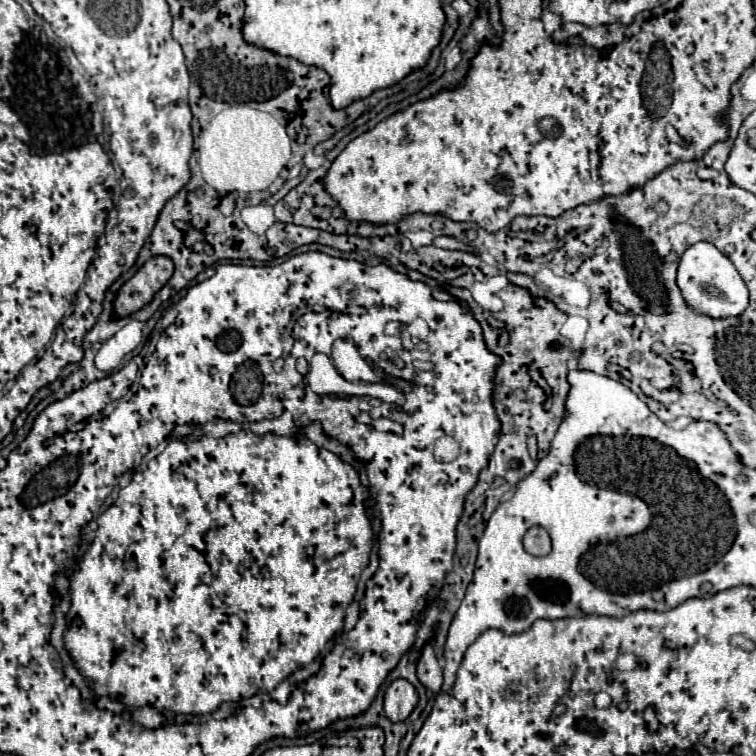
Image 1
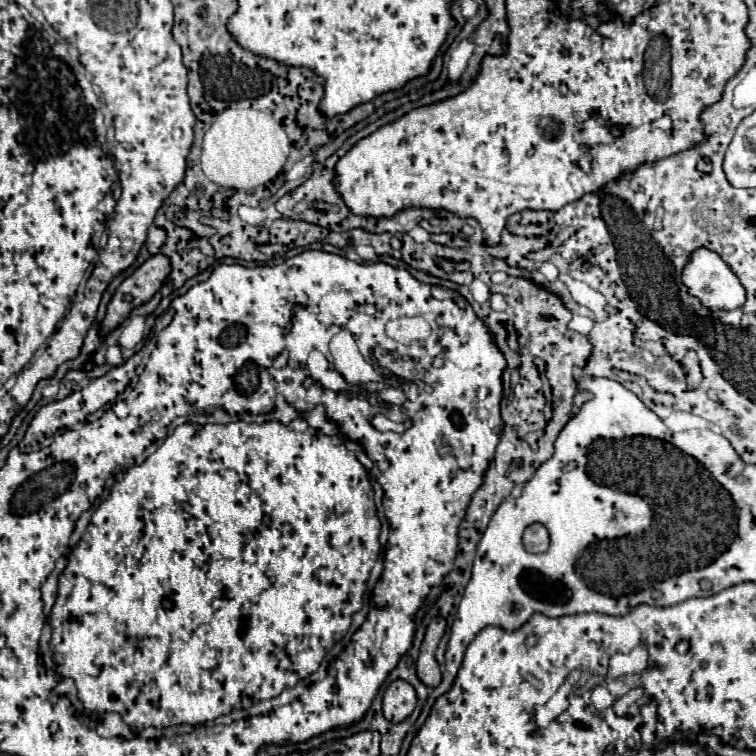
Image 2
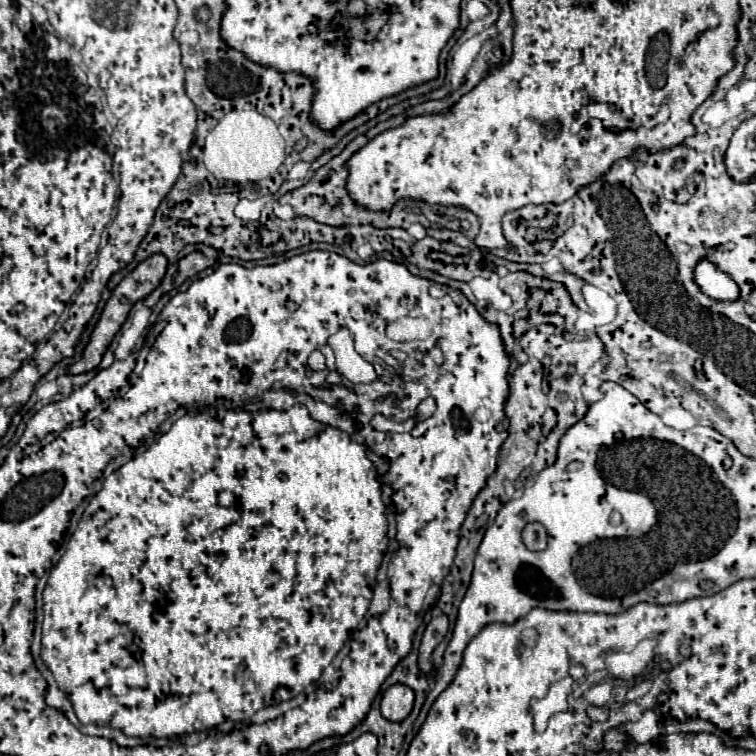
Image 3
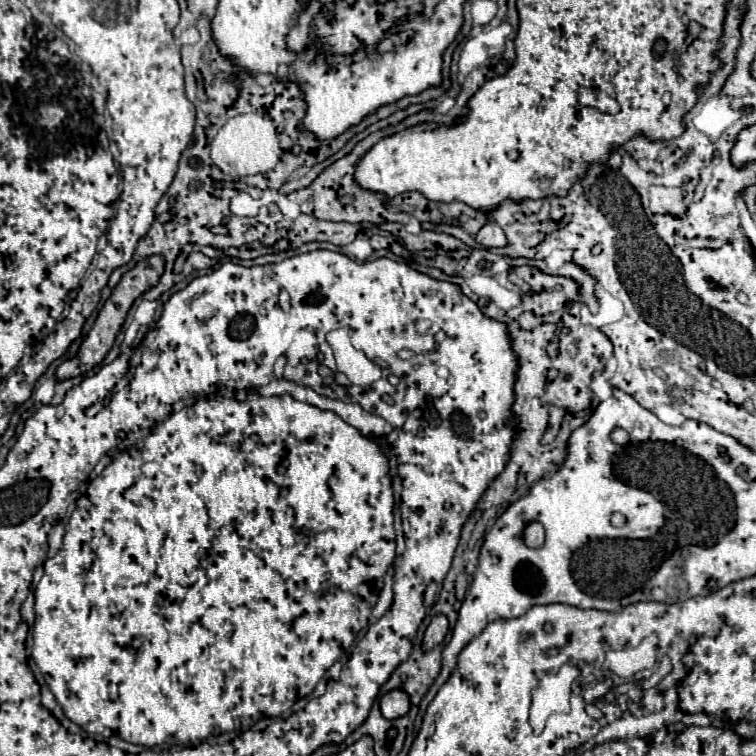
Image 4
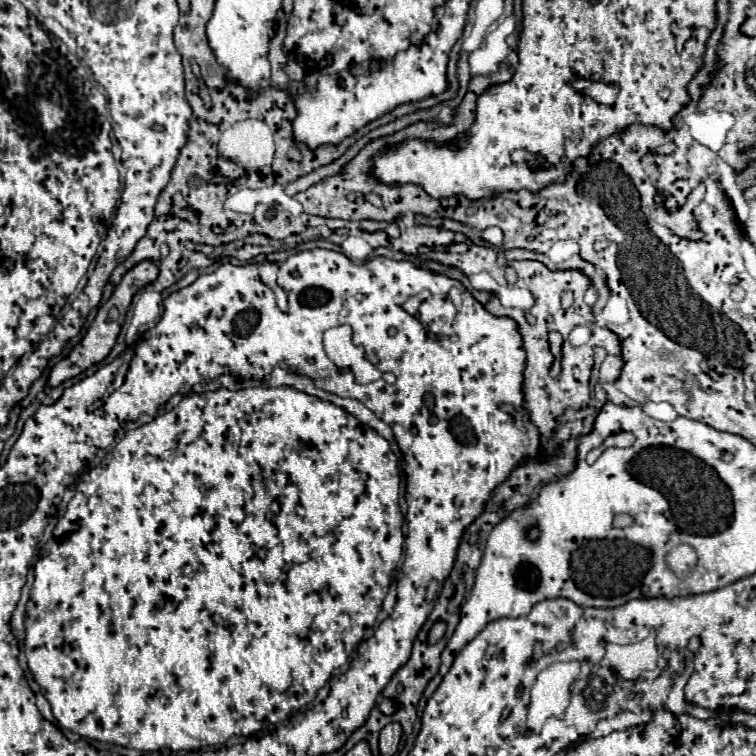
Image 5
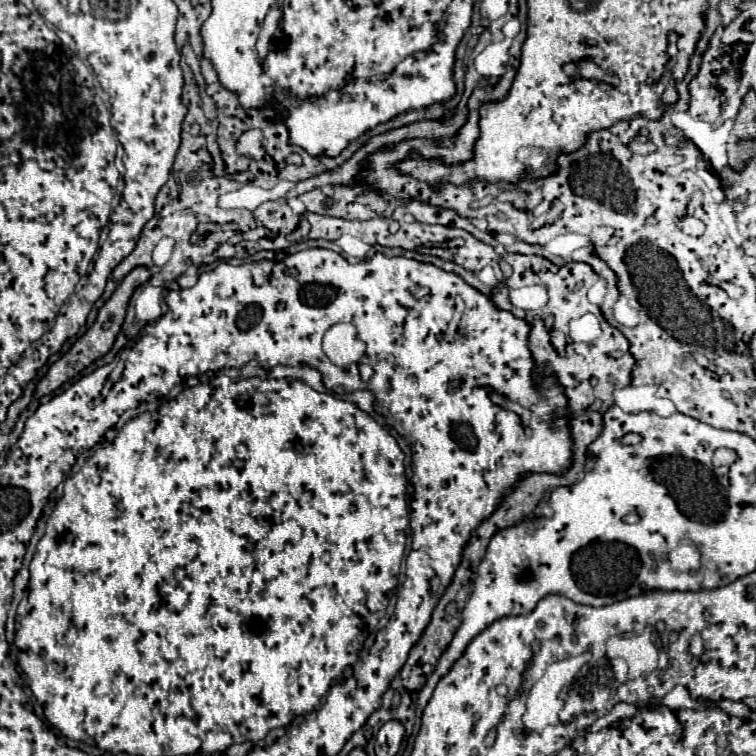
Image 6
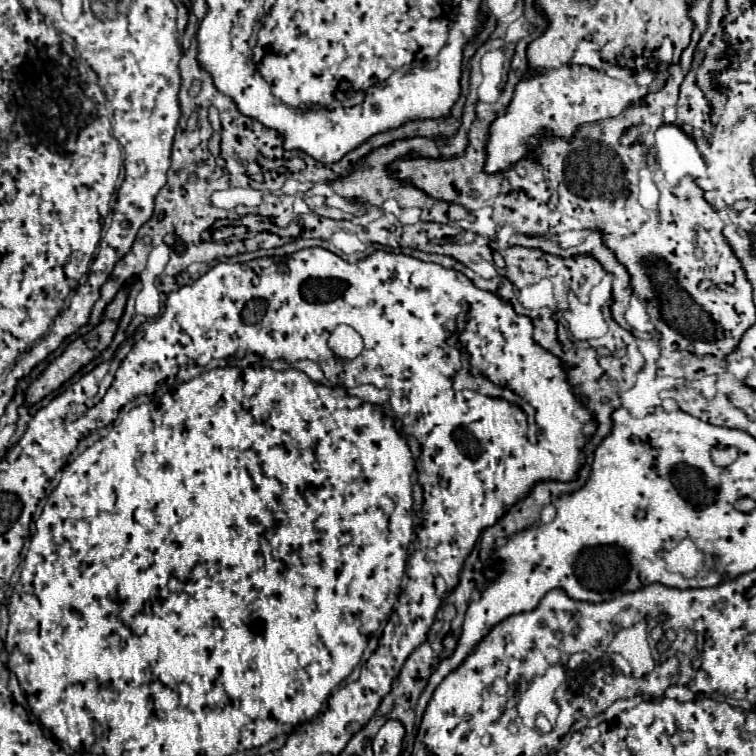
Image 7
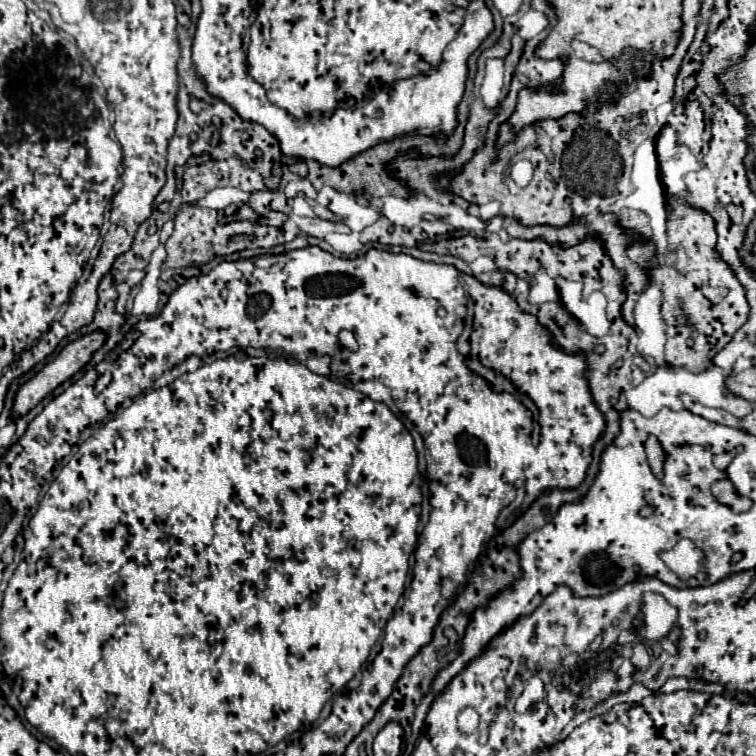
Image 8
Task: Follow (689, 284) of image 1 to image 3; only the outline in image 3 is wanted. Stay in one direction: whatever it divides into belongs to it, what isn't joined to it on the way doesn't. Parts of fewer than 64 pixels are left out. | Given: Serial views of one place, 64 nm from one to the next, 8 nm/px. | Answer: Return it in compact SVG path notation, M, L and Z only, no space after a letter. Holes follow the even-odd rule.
M702 258L694 268L694 282L698 288L718 302L736 302L740 300L740 288L738 284L718 266L706 258Z

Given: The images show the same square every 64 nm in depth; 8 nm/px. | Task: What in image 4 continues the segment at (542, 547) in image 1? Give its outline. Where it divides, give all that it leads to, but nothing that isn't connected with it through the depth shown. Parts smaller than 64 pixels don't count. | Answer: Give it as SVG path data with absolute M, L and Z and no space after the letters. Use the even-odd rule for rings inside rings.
M530 522L526 526L524 542L528 548L542 548L544 546L544 528L540 522Z

